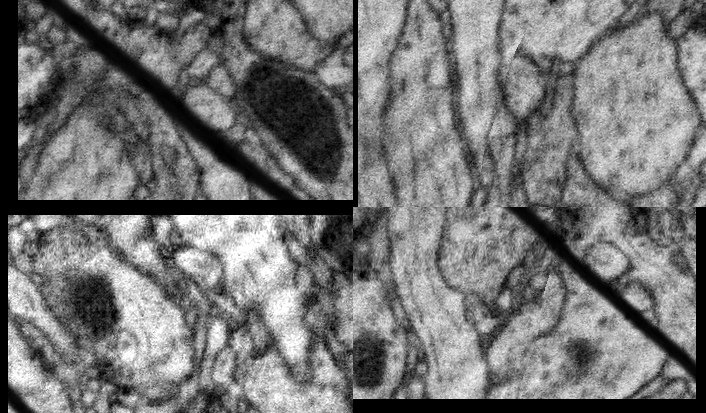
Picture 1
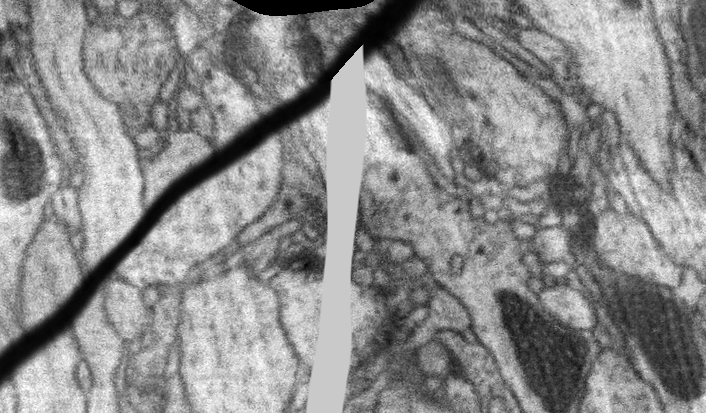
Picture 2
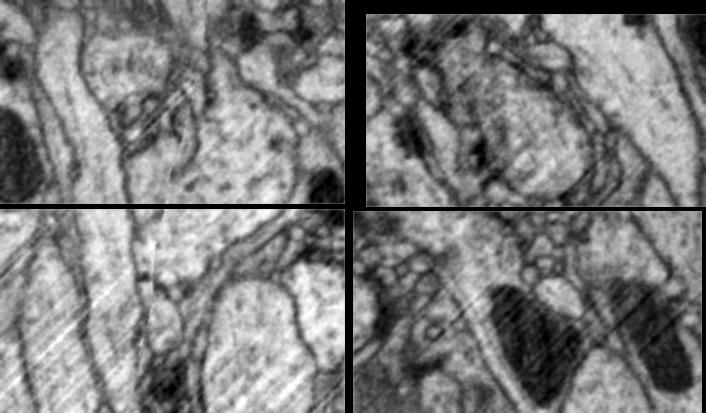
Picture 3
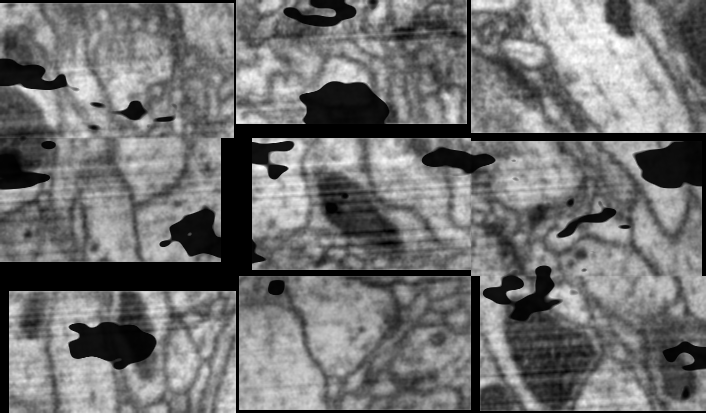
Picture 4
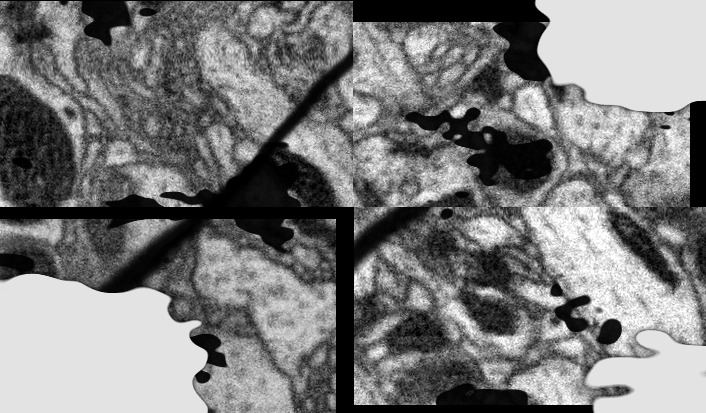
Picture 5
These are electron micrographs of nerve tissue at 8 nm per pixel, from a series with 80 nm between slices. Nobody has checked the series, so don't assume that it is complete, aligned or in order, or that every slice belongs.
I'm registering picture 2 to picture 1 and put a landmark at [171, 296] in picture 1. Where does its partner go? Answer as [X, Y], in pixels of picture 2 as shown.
[524, 77]

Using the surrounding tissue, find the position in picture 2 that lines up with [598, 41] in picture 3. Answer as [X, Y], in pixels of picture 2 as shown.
[594, 36]

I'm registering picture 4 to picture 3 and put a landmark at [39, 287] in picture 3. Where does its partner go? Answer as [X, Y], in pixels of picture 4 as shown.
[37, 254]

